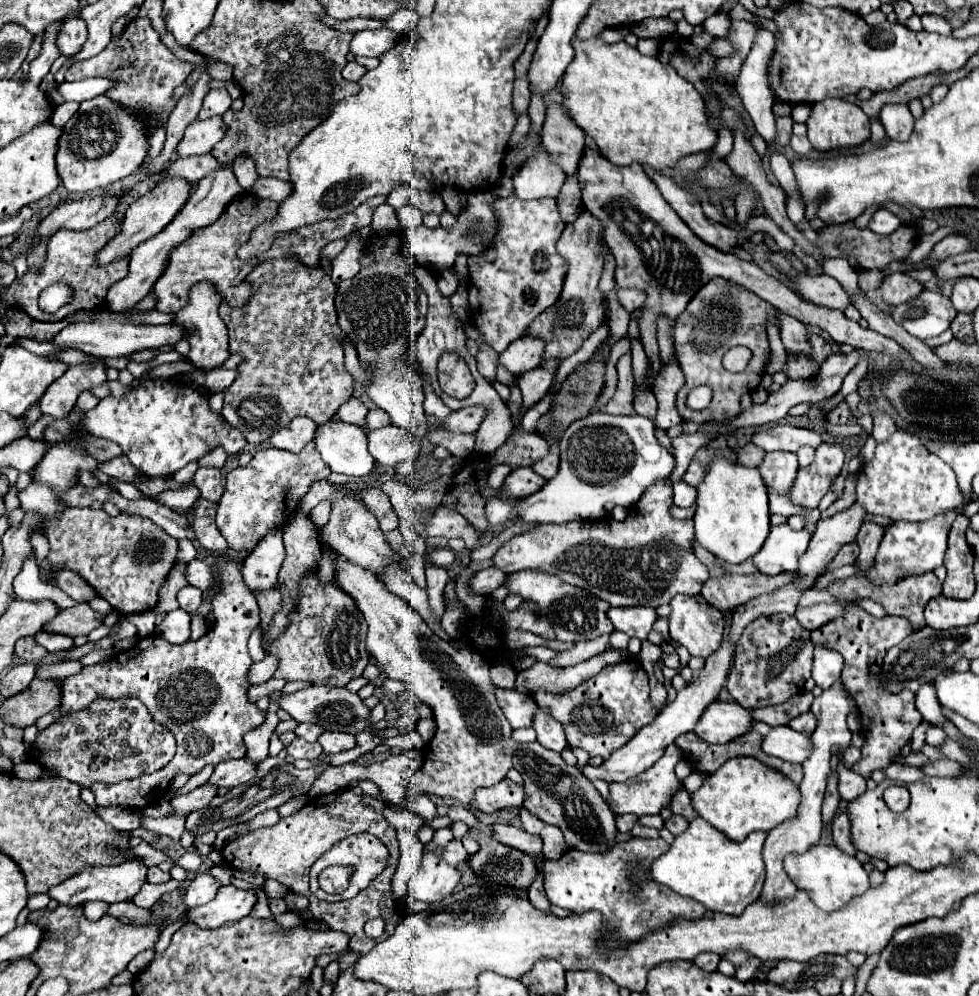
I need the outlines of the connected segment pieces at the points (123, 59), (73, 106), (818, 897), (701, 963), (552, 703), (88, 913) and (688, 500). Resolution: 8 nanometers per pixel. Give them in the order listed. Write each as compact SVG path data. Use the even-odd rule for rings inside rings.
M147 17L133 19L125 31L119 37L113 37L111 43L95 57L89 57L85 61L75 61L65 75L65 79L81 79L81 77L101 77L111 79L113 87L107 89L107 97L117 101L123 109L143 119L143 125L147 129L147 155L157 157L165 143L165 121L169 119L169 113L175 109L173 91L177 85L185 83L189 73L195 69L195 65L179 61L167 45L161 41L159 33L149 25Z
M64 102L63 104L56 106L51 115L51 122L56 127L63 127L79 109L78 102Z
M813 845L805 853L791 853L785 857L785 871L789 879L803 891L809 893L811 901L821 907L823 911L835 911L843 907L851 897L865 893L869 889L869 875L863 869L863 865L849 857L847 853L841 853L835 845Z
M704 952L699 954L693 963L704 971L713 972L717 970L721 957L715 953Z
M629 659L619 665L603 667L595 677L583 681L573 691L549 693L537 689L533 693L539 709L549 713L565 729L571 749L585 749L591 757L609 759L613 751L623 747L643 725L655 719L649 705L649 679L639 661Z
M91 901L91 903L85 903L85 917L87 919L99 919L101 915L105 915L109 909L109 903L103 903L103 901Z
M683 481L673 483L673 501L675 501L675 505L691 507L695 503L695 487L691 487Z

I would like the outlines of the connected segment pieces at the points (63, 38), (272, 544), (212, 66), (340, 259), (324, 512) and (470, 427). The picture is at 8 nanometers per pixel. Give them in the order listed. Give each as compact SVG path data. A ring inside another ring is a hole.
M69 17L61 25L61 35L57 35L57 49L65 57L73 57L81 51L87 41L87 27L79 17Z
M283 529L269 531L243 563L243 581L249 589L271 589L285 559Z
M217 61L217 63L209 63L209 65L205 67L205 71L209 73L211 79L221 79L221 81L231 79L231 67L229 67L227 63L221 63L221 61Z
M353 231L349 235L349 239L347 239L345 249L333 261L333 267L331 267L331 279L333 279L333 283L339 283L339 281L349 279L349 277L355 277L359 273L359 269L361 269L359 257L361 257L359 231Z
M322 501L309 513L309 517L321 529L329 521L330 513L331 507L329 507L329 503Z
M463 407L459 411L453 411L443 421L439 421L439 425L449 433L475 433L483 417L485 417L483 407Z

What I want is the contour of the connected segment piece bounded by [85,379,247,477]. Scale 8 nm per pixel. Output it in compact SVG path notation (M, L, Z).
M149 379L119 401L101 399L97 407L87 411L85 427L95 437L115 441L129 461L149 477L173 475L217 447L223 447L227 455L239 455L247 445L243 433L233 429L221 413L215 413L203 393L167 379Z

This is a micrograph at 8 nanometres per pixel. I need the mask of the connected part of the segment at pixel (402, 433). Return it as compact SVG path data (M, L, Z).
M387 425L367 433L367 447L373 459L385 467L413 461L421 451L421 441L397 425Z

